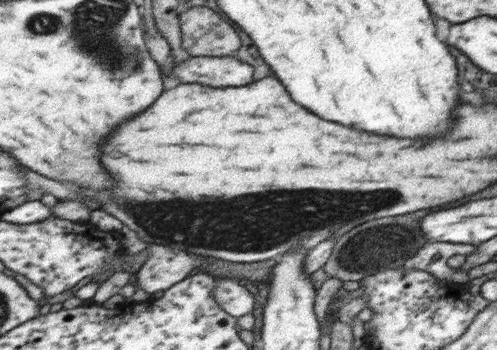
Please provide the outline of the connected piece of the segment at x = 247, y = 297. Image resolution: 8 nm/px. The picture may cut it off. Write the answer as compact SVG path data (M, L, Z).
M230 278L218 279L215 299L234 318L250 319L254 308L254 296L244 287L243 282L236 283Z

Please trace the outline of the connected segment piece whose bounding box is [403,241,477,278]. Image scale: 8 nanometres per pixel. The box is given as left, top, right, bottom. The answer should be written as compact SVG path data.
M430 242L426 243L414 256L406 259L405 269L430 271L430 274L446 276L448 274L448 261L456 255L465 257L477 251L477 246L466 243Z

